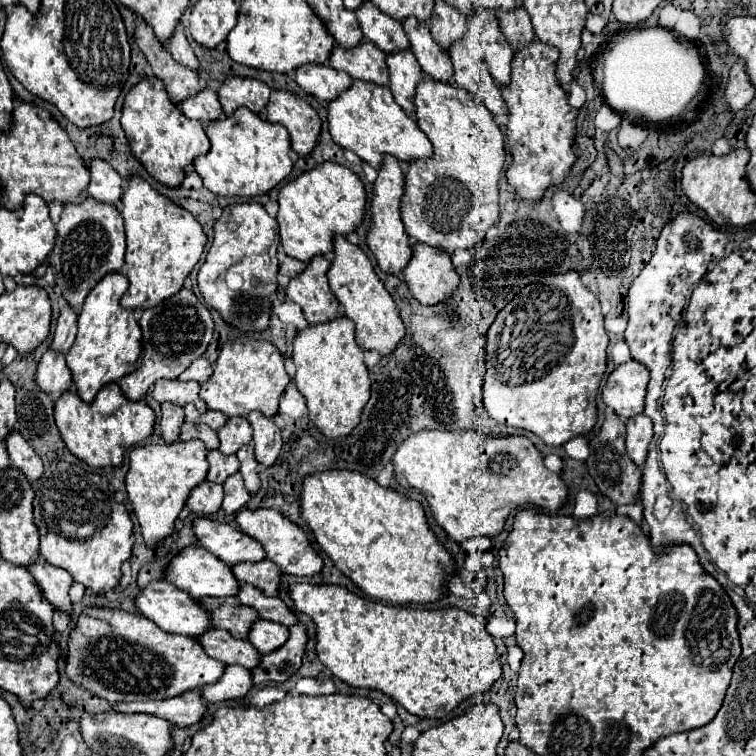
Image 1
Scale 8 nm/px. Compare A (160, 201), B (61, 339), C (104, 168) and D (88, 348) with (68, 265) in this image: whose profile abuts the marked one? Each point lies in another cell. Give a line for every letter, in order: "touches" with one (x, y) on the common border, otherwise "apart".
A: touches (124, 234)
B: touches (69, 305)
C: touches (101, 200)
D: touches (95, 284)

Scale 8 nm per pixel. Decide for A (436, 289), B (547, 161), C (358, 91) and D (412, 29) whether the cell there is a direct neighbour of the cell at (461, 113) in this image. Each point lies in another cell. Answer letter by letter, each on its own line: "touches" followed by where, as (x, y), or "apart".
A: touches (433, 247)
B: touches (504, 136)
C: touches (428, 140)
D: touches (437, 79)

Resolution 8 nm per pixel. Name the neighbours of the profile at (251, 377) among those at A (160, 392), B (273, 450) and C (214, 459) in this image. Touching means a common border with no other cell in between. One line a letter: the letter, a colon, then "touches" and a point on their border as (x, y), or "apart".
A: touches (201, 398)
B: touches (260, 412)
C: apart

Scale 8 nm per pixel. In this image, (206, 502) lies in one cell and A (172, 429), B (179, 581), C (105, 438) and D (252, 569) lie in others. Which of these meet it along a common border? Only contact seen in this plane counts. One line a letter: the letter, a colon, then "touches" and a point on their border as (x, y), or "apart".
A: apart
B: apart
C: apart
D: apart

